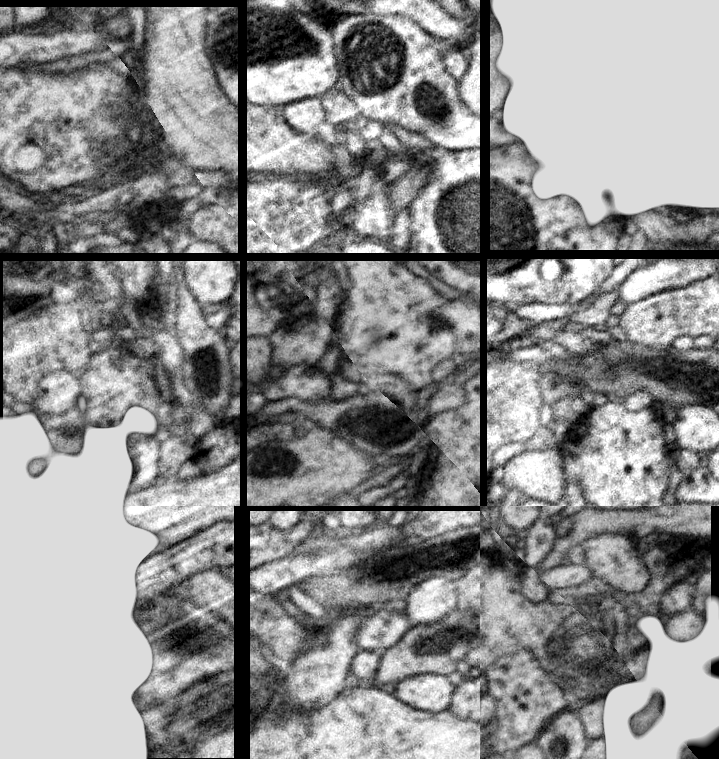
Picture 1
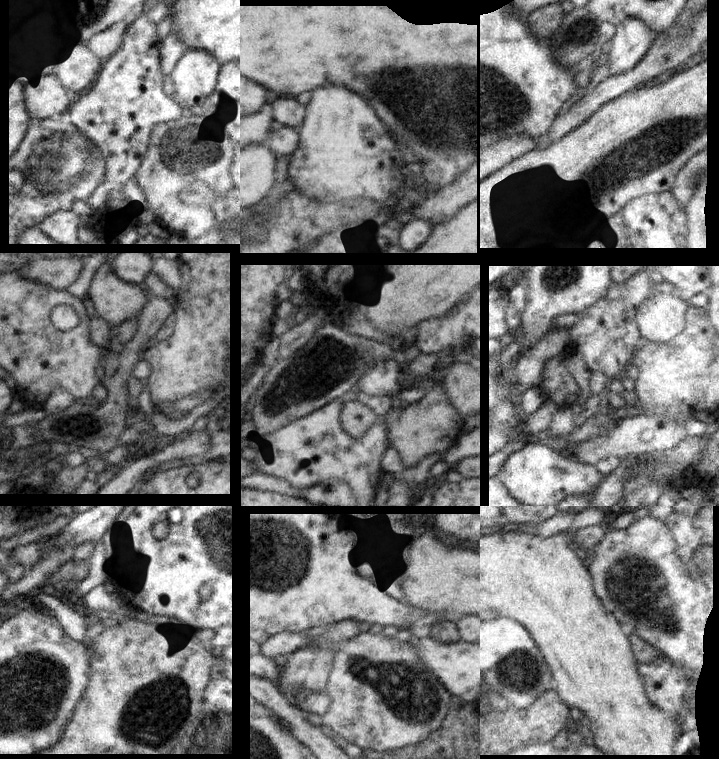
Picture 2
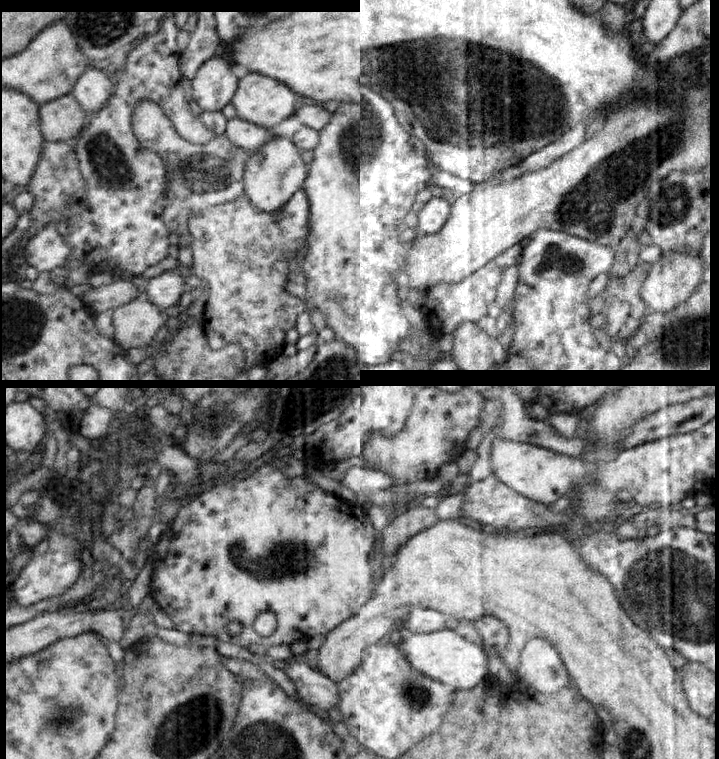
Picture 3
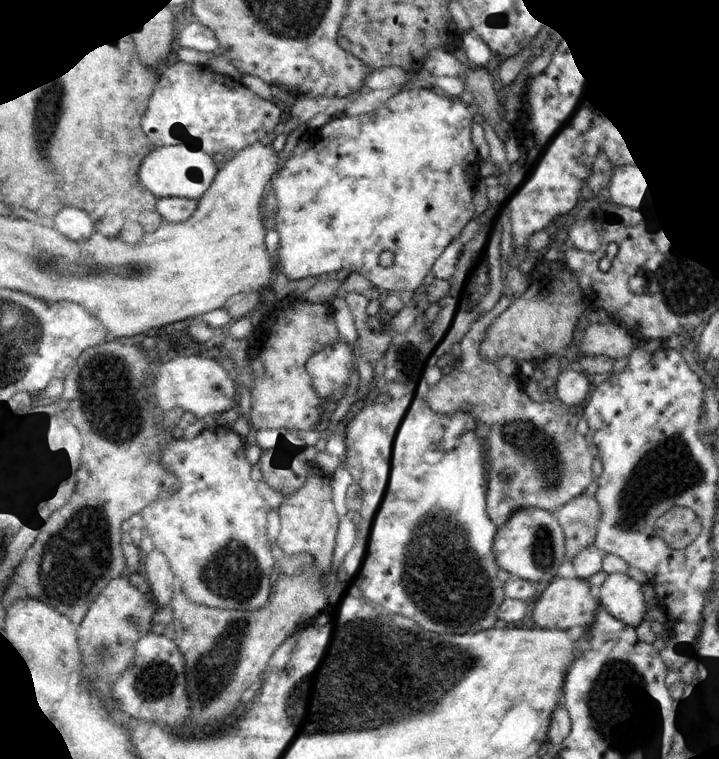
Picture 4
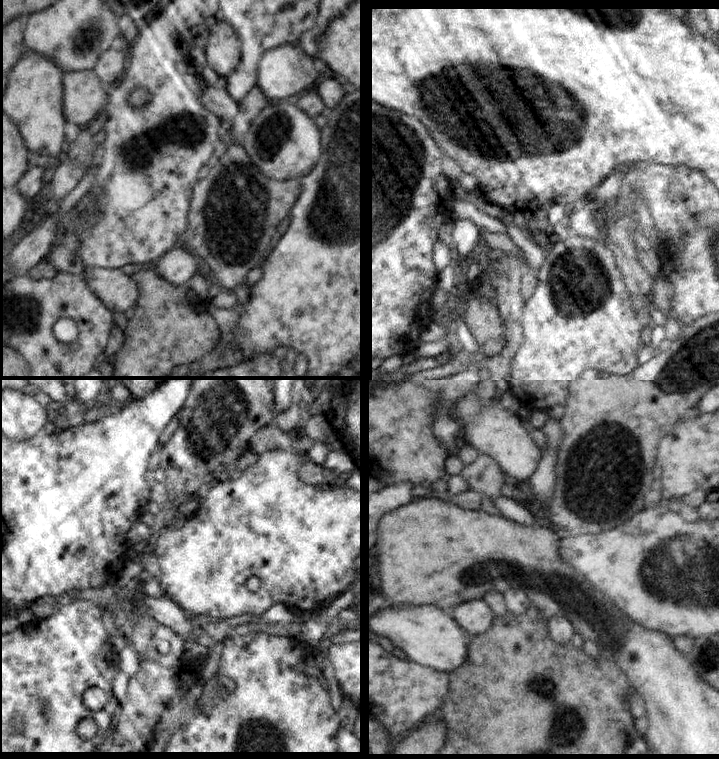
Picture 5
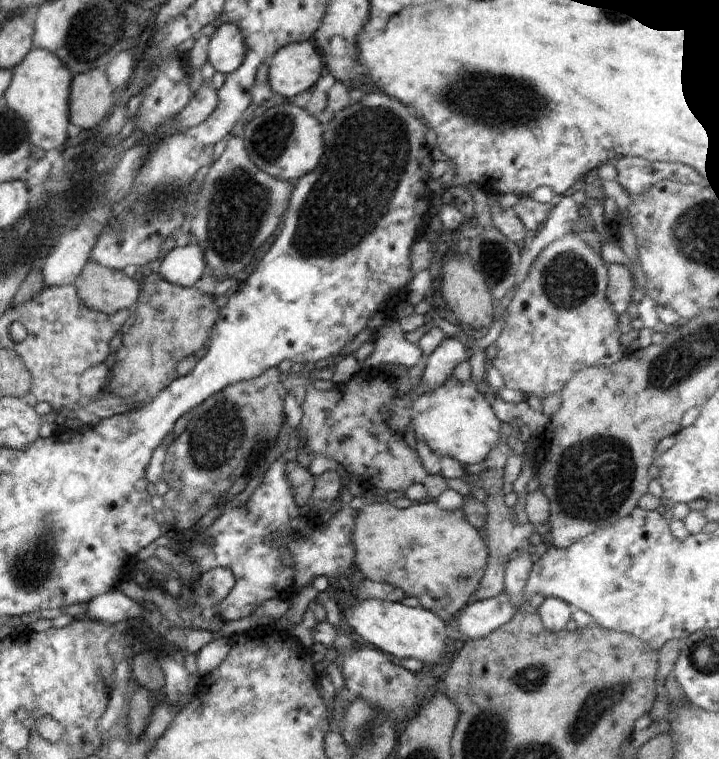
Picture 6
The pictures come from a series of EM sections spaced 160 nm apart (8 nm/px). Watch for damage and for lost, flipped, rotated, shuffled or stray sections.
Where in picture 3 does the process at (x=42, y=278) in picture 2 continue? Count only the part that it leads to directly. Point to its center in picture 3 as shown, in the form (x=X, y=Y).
(x=104, y=299)

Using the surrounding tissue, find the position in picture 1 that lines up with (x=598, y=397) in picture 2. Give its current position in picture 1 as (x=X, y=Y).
(x=128, y=333)

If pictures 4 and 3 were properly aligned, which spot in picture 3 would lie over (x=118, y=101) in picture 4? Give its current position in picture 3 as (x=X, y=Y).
(x=450, y=746)

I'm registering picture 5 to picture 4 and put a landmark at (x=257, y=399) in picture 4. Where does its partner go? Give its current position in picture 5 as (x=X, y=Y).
(x=475, y=409)

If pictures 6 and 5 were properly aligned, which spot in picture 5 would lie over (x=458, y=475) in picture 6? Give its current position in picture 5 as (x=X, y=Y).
(x=467, y=469)

